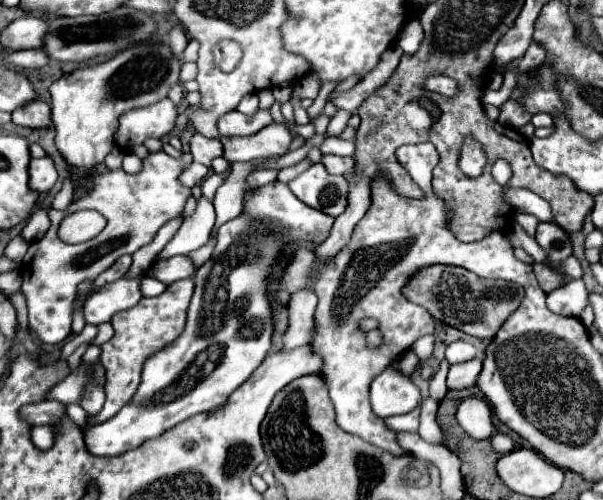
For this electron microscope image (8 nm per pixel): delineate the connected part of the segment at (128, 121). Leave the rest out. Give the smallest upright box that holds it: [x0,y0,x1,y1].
[115,98,177,150]

